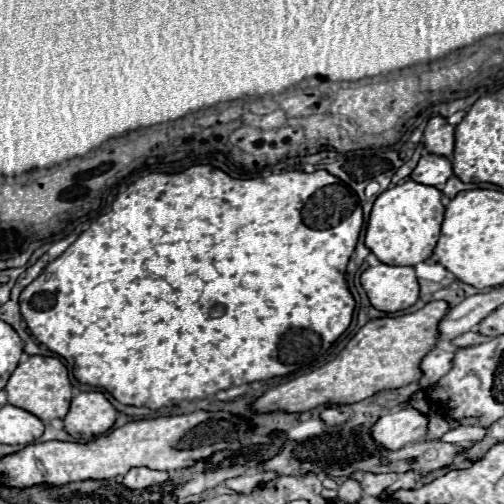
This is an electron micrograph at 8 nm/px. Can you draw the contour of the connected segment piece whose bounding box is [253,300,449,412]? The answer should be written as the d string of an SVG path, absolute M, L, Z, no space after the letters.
M429 302L421 310L403 314L397 318L381 318L367 322L347 344L347 348L335 356L325 366L289 380L277 388L265 392L253 408L259 412L269 410L287 410L287 412L303 412L317 406L329 404L355 404L371 398L381 390L395 390L407 386L411 382L419 382L423 376L421 360L435 348L439 342L439 322L449 312L447 302Z

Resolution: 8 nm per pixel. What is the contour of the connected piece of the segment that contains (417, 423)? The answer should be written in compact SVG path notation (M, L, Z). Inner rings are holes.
M415 408L393 410L381 416L373 426L373 438L377 444L399 450L411 442L419 442L425 438L429 428L429 418Z

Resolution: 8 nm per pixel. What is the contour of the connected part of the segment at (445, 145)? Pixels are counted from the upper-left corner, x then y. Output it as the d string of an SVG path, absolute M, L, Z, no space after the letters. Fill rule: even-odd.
M441 116L431 118L427 122L425 134L423 134L427 152L451 158L453 156L453 148L455 148L455 136L453 136L453 132L455 132L455 128L451 124L447 124L445 118L441 118Z

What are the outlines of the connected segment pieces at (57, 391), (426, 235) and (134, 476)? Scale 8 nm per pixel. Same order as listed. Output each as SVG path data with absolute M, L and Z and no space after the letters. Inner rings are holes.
M29 356L25 362L21 362L15 372L11 374L7 386L7 402L31 412L43 422L51 422L55 418L65 418L69 412L71 404L71 382L69 382L69 372L63 366L59 358L51 356Z
M413 180L393 186L379 194L379 198L373 204L365 232L365 246L383 264L417 266L419 262L425 262L437 246L443 224L443 212L445 208L441 204L441 192L437 188L417 184Z
M133 468L125 474L123 484L131 490L141 490L141 488L149 488L155 484L165 484L167 480L169 480L167 472L159 472L151 468Z

